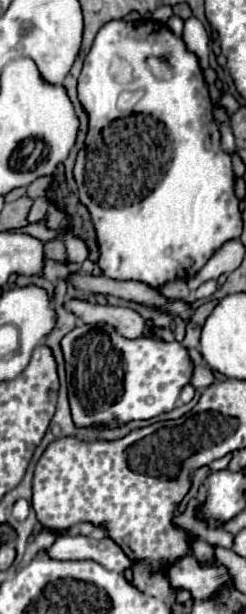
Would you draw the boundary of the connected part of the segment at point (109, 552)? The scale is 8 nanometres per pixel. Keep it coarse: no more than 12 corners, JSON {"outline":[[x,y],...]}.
{"outline":[[64,533],[48,549],[52,559],[92,559],[116,573],[134,565],[104,533]]}

